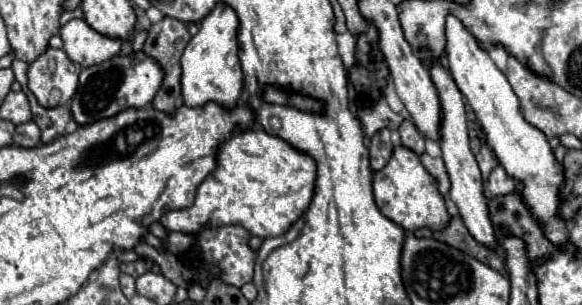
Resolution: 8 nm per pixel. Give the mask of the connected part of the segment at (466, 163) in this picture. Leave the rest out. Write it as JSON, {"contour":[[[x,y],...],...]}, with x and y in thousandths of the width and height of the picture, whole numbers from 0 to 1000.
{"contour":[[[744,203],[737,216],[741,256],[751,282],[754,321],[758,321],[758,354],[761,354],[761,413],[758,413],[758,492],[761,492],[761,525],[765,525],[765,551],[771,564],[775,584],[775,616],[771,616],[771,649],[775,662],[789,682],[789,702],[796,715],[796,734],[802,741],[806,767],[830,800],[840,820],[854,820],[854,780],[851,780],[851,754],[847,754],[847,728],[840,708],[840,656],[833,643],[833,603],[820,544],[820,525],[813,511],[813,498],[806,492],[806,446],[802,446],[802,393],[799,393],[799,348],[796,348],[796,308],[789,302],[785,275],[778,269],[778,256],[765,236],[758,203]]]}

